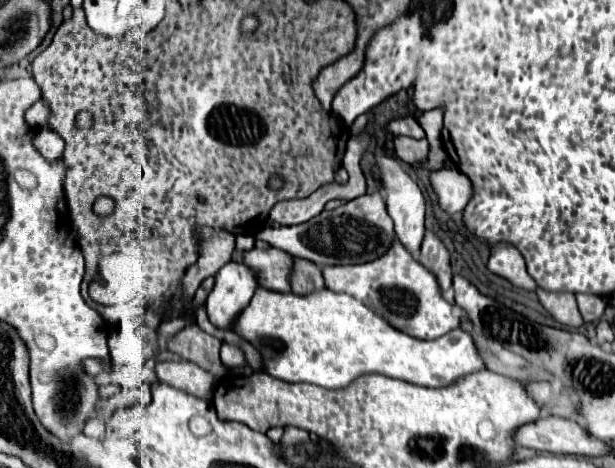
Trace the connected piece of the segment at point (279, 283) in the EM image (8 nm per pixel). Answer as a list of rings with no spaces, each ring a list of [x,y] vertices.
[[[253,248],[241,258],[245,264],[253,264],[261,272],[261,286],[277,292],[291,292],[291,272],[295,266],[295,256],[279,248],[259,250]]]

